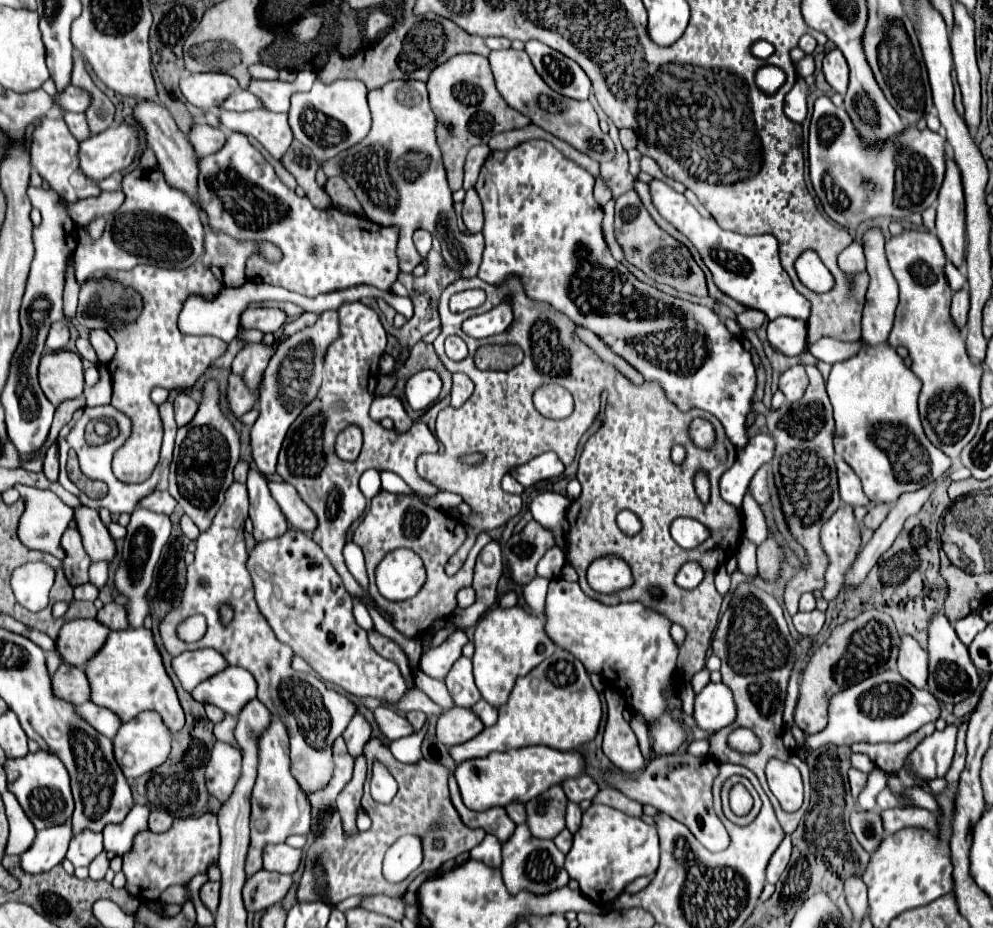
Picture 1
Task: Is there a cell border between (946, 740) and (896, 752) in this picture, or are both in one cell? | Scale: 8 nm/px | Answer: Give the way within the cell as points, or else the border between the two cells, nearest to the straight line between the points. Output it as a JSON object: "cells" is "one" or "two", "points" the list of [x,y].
{"cells":"two","points":[[889,775],[900,771],[904,767],[908,755],[926,737],[932,735],[935,730]]}

